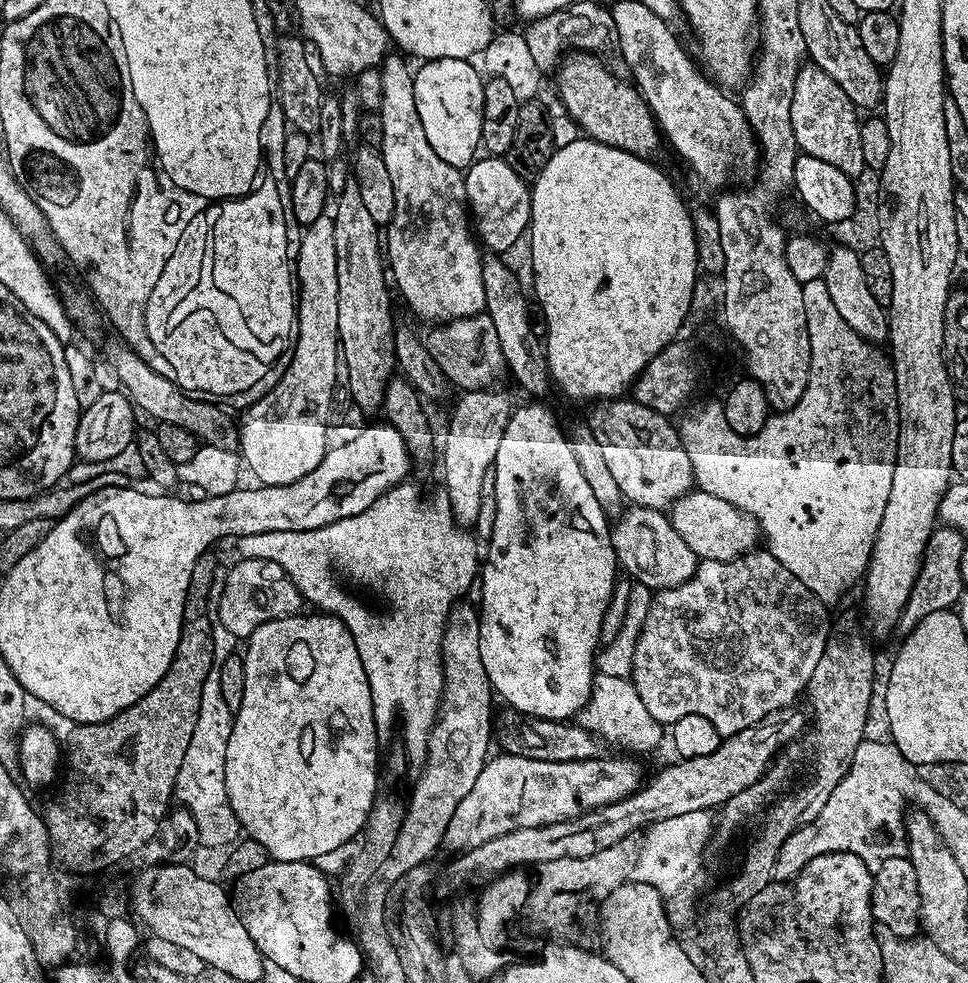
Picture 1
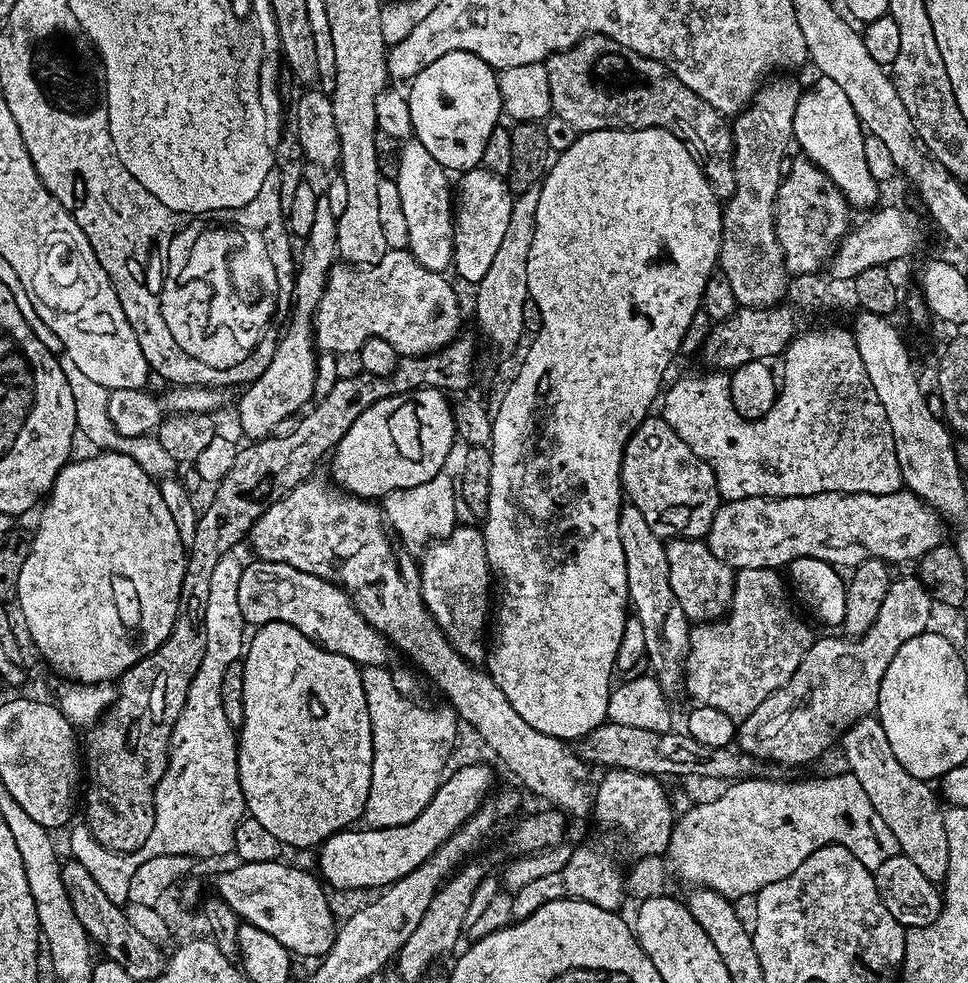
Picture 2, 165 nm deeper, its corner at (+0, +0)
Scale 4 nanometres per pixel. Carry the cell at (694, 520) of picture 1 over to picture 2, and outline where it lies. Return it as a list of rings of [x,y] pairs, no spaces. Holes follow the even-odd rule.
[[[907,490],[894,494],[819,492],[809,496],[755,496],[721,503],[706,543],[711,553],[733,570],[784,570],[798,558],[822,558],[822,562],[830,562],[841,570],[851,570],[867,560],[882,560],[892,566],[904,564],[907,560],[920,561],[930,550],[945,543],[943,523],[940,513]]]

